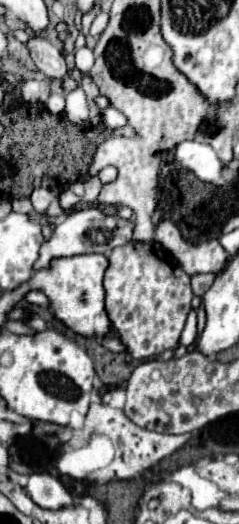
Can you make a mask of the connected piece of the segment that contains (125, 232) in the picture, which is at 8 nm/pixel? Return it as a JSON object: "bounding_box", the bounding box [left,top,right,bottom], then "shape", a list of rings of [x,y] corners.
{"bounding_box":[34,206,134,270],"shape":[[[86,206],[80,210],[72,210],[64,218],[64,222],[58,222],[50,240],[46,240],[42,244],[40,258],[36,260],[34,270],[46,268],[50,264],[50,260],[58,258],[58,256],[76,256],[76,254],[88,254],[88,252],[110,254],[110,250],[114,250],[116,246],[124,246],[124,244],[132,242],[132,230],[134,230],[132,220],[124,220],[118,214],[104,214],[98,206]]]}

